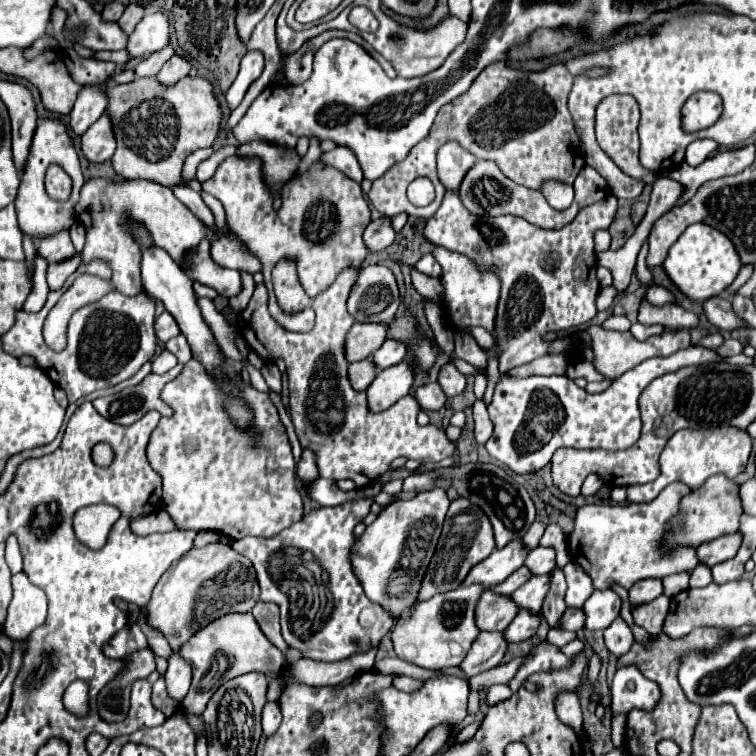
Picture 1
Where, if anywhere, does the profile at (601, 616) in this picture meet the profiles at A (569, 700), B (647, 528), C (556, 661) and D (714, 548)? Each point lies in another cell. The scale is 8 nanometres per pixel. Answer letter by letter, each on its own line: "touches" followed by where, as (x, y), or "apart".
A: apart
B: touches (604, 590)
C: apart
D: apart

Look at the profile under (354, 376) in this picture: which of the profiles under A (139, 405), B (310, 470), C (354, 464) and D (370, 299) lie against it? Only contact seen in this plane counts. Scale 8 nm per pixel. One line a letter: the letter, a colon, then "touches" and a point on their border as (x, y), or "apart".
A: apart
B: apart
C: touches (349, 381)
D: apart

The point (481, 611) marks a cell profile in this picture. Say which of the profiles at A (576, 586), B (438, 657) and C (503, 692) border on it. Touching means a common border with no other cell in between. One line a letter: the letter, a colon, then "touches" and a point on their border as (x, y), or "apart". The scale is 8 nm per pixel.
A: apart
B: touches (474, 609)
C: apart

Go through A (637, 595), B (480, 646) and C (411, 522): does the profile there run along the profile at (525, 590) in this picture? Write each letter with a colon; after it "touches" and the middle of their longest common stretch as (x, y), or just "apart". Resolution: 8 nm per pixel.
A: apart
B: apart
C: apart

